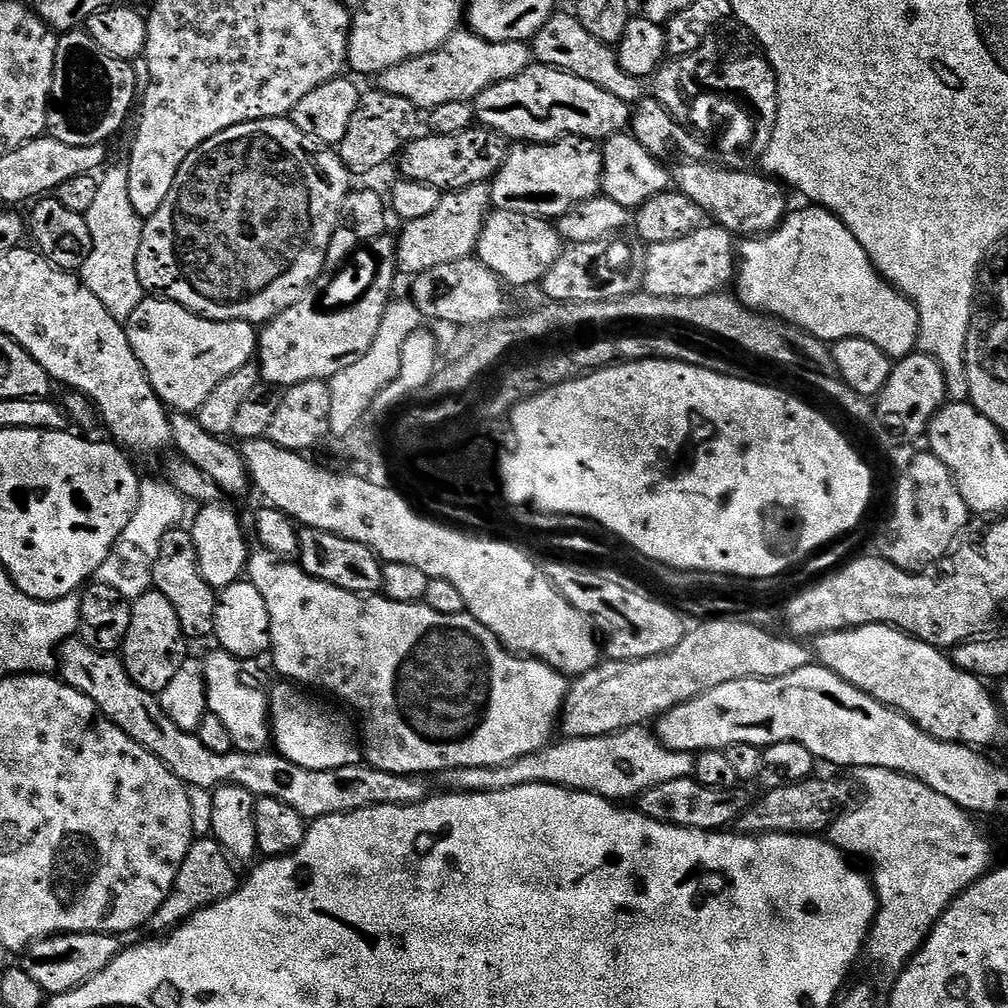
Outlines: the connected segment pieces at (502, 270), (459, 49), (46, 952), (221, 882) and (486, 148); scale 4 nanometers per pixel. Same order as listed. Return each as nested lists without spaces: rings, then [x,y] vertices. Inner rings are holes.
[[[492,210],[482,226],[475,255],[483,264],[490,266],[505,285],[524,288],[527,284],[539,285],[545,274],[560,261],[561,251],[562,239],[549,221],[514,214],[510,210]]]
[[[457,30],[444,45],[430,54],[410,58],[379,73],[379,91],[406,98],[421,110],[446,106],[446,102],[476,102],[492,84],[522,74],[533,63],[531,47],[525,41],[490,42],[471,30]]]
[[[62,932],[44,936],[31,944],[22,956],[22,967],[49,997],[66,994],[94,974],[106,970],[122,950],[121,937],[110,932]]]
[[[196,838],[188,848],[186,858],[178,870],[178,878],[174,882],[172,892],[168,900],[158,906],[150,921],[153,933],[167,934],[173,928],[184,923],[196,912],[201,912],[208,904],[218,902],[230,894],[234,894],[238,887],[238,876],[236,880],[236,868],[228,851],[222,847],[217,840],[211,838]]]
[[[473,126],[458,134],[421,134],[400,153],[399,175],[406,180],[426,182],[444,192],[461,192],[475,184],[488,184],[508,159],[509,151],[503,136],[483,126]]]

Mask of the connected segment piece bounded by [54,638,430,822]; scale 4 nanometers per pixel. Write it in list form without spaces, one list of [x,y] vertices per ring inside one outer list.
[[[73,638],[64,641],[57,648],[54,660],[58,668],[60,664],[59,679],[69,684],[71,688],[85,692],[107,720],[114,722],[114,726],[118,726],[127,736],[134,738],[134,742],[138,742],[138,746],[150,750],[150,754],[154,754],[160,759],[182,783],[188,785],[189,789],[215,790],[222,784],[242,786],[246,790],[250,790],[253,796],[257,798],[261,796],[278,798],[278,802],[286,802],[286,806],[294,806],[294,810],[298,810],[298,814],[302,814],[305,821],[308,822],[321,820],[323,816],[373,808],[379,804],[420,804],[430,795],[428,784],[424,781],[427,779],[423,775],[399,776],[398,774],[390,774],[386,770],[369,768],[364,762],[342,766],[338,770],[306,770],[272,750],[262,752],[237,752],[233,750],[226,754],[214,754],[210,750],[206,750],[206,746],[202,746],[196,733],[178,730],[178,726],[174,726],[174,722],[170,722],[170,718],[166,718],[166,710],[162,710],[159,695],[155,692],[142,690],[142,686],[138,686],[138,682],[134,682],[134,678],[130,678],[130,674],[126,674],[126,666],[119,655],[99,652],[86,646],[84,640]]]

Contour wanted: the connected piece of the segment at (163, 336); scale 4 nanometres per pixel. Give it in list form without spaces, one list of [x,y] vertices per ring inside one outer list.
[[[145,298],[126,321],[130,346],[142,362],[152,389],[163,404],[177,412],[194,414],[222,378],[257,355],[258,332],[241,320],[222,322],[197,316],[169,300]]]

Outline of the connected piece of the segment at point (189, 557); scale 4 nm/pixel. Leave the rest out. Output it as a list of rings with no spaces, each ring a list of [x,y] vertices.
[[[187,527],[172,528],[162,538],[160,556],[154,562],[152,571],[152,588],[163,594],[166,602],[170,602],[170,606],[174,606],[180,630],[189,641],[204,640],[207,636],[209,639],[213,635],[218,592],[208,585],[206,578],[202,578],[194,538]]]

